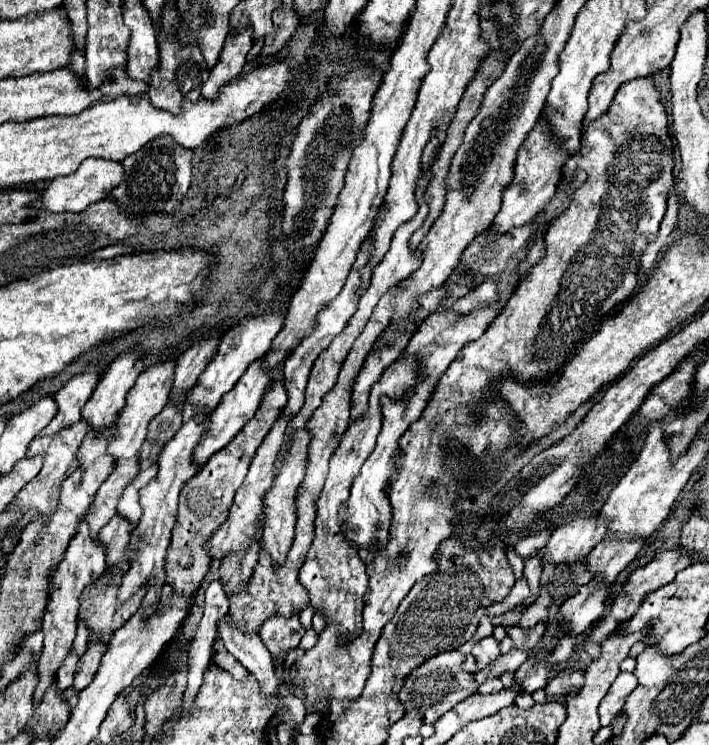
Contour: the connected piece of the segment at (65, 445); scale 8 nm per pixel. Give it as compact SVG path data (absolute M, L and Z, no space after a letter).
M80 419L78 423L72 423L70 427L66 427L64 431L60 431L58 435L52 435L52 437L38 437L34 439L34 443L30 445L30 453L28 457L36 455L36 453L44 453L44 467L40 471L38 477L34 477L14 499L14 503L22 503L26 507L30 507L30 519L24 519L20 523L20 527L24 527L26 523L30 523L38 513L50 513L54 511L54 507L58 505L58 497L60 497L60 487L62 487L62 481L78 467L78 449L88 433L88 421L86 419Z

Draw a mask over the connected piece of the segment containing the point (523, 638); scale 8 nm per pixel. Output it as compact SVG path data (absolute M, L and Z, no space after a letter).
M540 621L532 629L522 629L522 627L516 627L516 625L506 627L506 633L512 637L514 645L524 649L528 655L532 655L540 647L540 637L544 635L544 631L546 631L546 623L544 621Z

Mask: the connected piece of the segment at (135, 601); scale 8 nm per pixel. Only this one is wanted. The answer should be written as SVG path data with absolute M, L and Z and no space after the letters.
M120 567L110 569L104 577L96 579L92 587L88 587L86 599L82 599L82 611L78 617L84 619L100 637L110 637L118 627L122 627L138 611L140 601L148 591L148 585L144 585L128 601L116 607L118 585L122 583L122 577L124 571Z

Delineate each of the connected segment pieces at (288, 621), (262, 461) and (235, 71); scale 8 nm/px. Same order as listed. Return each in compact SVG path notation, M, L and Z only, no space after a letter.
M294 613L292 617L282 617L282 615L272 615L268 617L260 627L258 635L264 641L266 649L272 653L274 661L274 671L276 677L284 677L286 671L286 655L294 647L300 645L300 639L304 637L306 629L300 623L300 613Z
M282 415L276 419L276 423L272 425L270 433L266 435L264 443L258 447L252 463L250 463L250 469L248 469L248 475L242 483L242 487L236 491L234 495L234 503L230 507L230 515L226 519L226 523L214 533L214 537L210 539L208 547L210 547L210 553L212 553L212 559L222 559L226 557L228 553L234 553L238 549L246 549L246 545L250 543L250 539L260 539L262 537L262 529L260 529L260 517L264 513L264 495L266 491L272 487L276 475L278 475L278 455L280 455L280 449L282 445L286 443L286 427L290 423L290 415Z
M242 31L242 35L234 35L234 39L226 39L224 49L220 53L220 59L212 67L210 77L202 87L204 99L216 99L220 89L228 81L234 81L242 73L244 63L246 63L246 55L250 49L252 49L250 31Z

